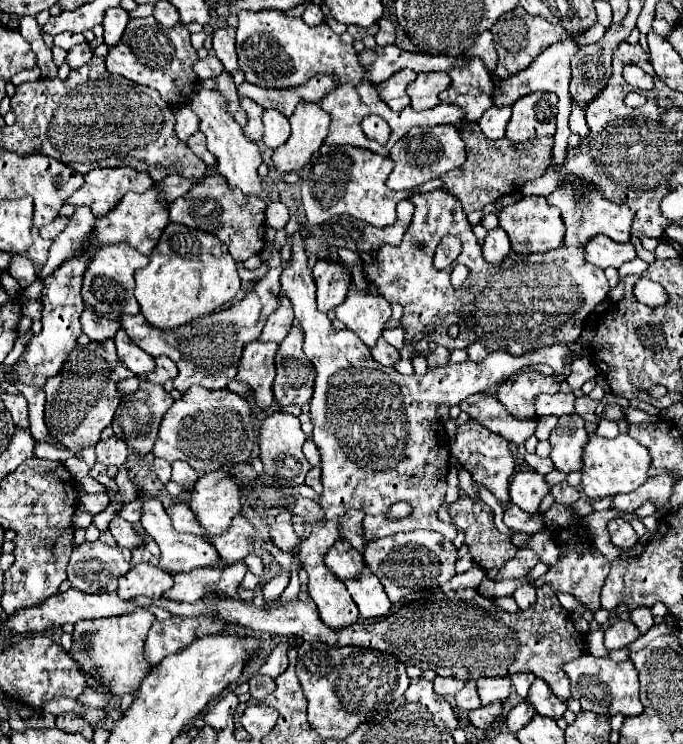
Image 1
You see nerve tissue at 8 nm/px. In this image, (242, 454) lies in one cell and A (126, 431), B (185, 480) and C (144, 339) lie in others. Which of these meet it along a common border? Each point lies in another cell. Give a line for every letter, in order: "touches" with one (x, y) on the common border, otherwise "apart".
A: touches (159, 426)
B: touches (188, 464)
C: touches (205, 388)

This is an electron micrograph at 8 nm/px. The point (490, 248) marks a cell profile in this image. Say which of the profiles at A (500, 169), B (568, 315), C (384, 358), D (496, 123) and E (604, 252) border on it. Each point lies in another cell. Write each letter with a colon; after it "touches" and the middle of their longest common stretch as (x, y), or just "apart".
A: apart
B: touches (492, 263)
C: apart
D: apart
E: apart

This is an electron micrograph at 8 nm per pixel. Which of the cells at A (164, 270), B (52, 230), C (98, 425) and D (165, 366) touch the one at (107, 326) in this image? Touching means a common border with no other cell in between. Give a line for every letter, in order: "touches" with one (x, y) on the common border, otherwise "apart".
A: apart
B: apart
C: touches (101, 340)
D: apart

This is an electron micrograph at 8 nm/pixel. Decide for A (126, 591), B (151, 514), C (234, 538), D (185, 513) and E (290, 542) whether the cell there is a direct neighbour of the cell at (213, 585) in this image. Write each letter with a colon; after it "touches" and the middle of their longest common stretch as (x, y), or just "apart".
A: touches (170, 587)
B: touches (199, 566)
C: touches (235, 561)
D: apart
E: apart

